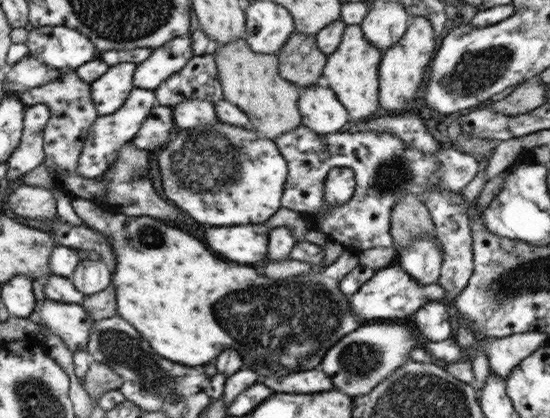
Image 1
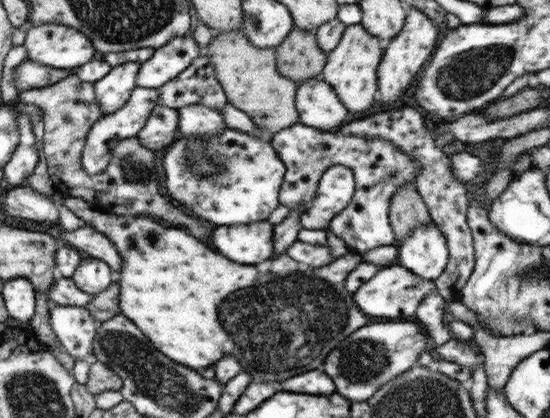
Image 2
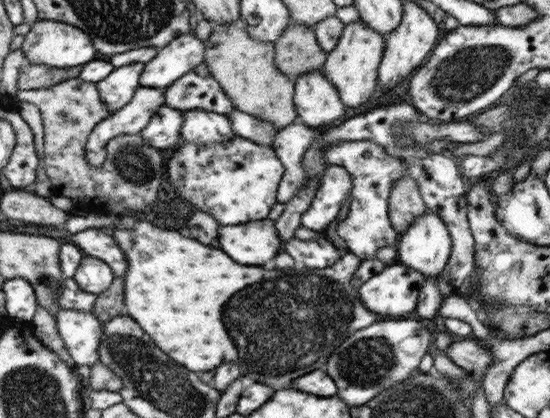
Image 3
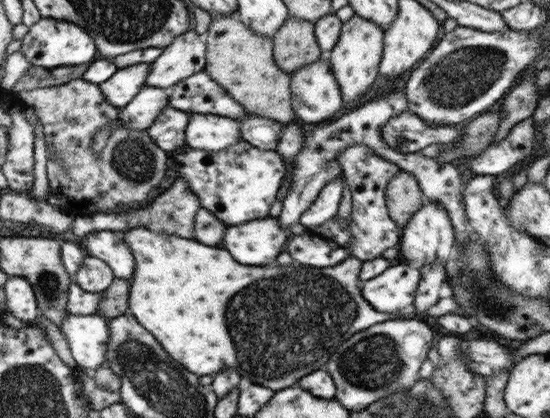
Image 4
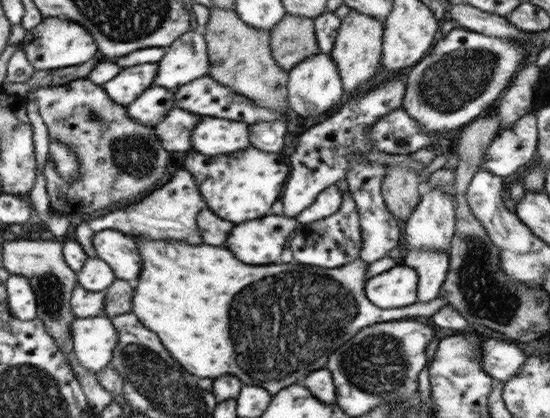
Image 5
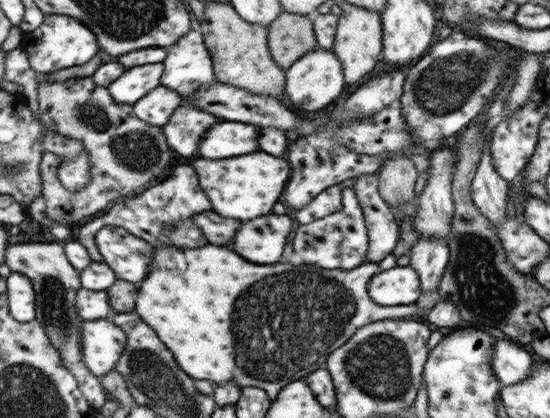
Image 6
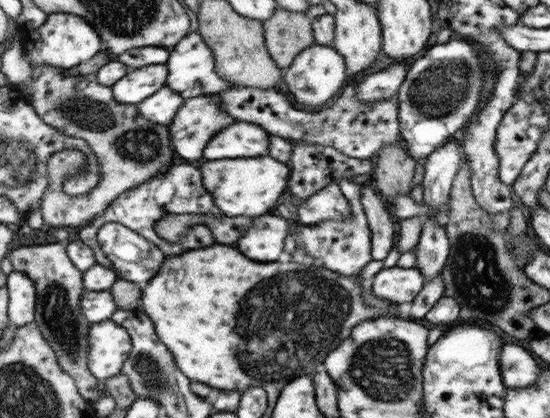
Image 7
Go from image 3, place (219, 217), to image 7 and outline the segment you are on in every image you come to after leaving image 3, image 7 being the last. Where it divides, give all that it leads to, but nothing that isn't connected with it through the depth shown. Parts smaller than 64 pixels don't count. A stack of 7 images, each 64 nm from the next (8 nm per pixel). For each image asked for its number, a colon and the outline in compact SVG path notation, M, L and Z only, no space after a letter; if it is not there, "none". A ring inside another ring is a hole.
4: M239 140L235 146L221 152L185 146L181 154L171 158L171 172L177 174L177 178L187 180L189 190L195 192L201 208L209 210L219 222L235 226L267 216L269 206L279 196L281 180L287 176L287 166L275 150L259 150L245 140Z
5: M245 148L241 152L231 152L223 156L205 156L191 150L187 152L179 168L191 172L207 208L219 218L233 224L267 216L271 204L281 198L283 186L289 178L289 164L283 152L273 154L257 148Z
6: M249 152L239 154L231 158L195 158L191 162L193 170L199 176L199 184L205 192L205 196L211 202L213 212L217 212L223 218L235 218L235 220L255 220L259 216L271 214L271 208L275 202L279 202L279 196L285 190L285 184L289 180L289 162L281 156L271 156L267 152Z
7: M251 156L251 158L221 158L207 160L199 166L203 176L203 188L207 188L215 206L225 216L265 216L271 208L277 206L277 198L289 184L291 168L275 158Z

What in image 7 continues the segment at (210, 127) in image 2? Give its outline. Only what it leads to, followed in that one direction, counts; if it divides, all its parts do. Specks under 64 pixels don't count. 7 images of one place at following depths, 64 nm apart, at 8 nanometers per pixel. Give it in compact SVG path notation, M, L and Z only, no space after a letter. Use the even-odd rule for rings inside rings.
M235 122L223 128L203 150L203 158L221 160L221 158L251 158L269 154L269 134L255 124Z

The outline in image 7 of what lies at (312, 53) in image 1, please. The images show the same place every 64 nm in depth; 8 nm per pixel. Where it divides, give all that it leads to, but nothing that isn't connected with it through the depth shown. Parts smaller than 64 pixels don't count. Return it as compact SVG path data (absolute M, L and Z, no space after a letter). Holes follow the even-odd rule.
M275 8L263 22L263 38L269 58L273 58L281 70L287 70L301 50L315 44L311 16Z

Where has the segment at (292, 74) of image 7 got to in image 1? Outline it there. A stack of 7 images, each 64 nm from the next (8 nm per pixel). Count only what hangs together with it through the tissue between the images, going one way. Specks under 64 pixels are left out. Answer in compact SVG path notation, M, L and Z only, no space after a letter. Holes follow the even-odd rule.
M313 84L303 88L303 94L297 100L301 114L301 126L311 128L315 134L339 134L339 128L349 122L349 112L337 100L335 92L325 84Z

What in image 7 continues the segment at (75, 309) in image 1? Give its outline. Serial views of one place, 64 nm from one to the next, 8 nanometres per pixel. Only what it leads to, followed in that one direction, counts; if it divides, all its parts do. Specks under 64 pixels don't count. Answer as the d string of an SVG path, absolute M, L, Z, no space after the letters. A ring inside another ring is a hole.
M111 320L89 324L89 372L103 384L103 380L117 376L131 352L127 332Z

